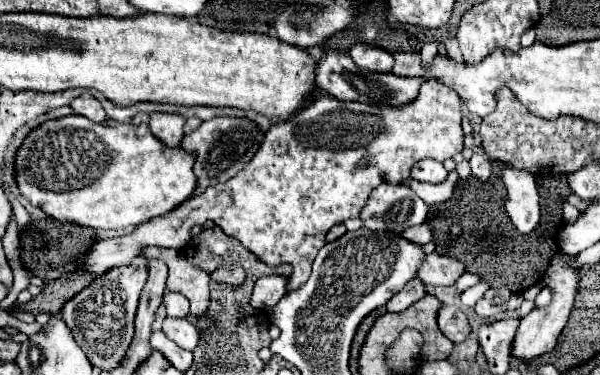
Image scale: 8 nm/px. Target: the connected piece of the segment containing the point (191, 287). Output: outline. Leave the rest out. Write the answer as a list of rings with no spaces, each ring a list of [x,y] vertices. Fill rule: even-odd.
[[[145,249],[145,255],[161,257],[167,263],[167,289],[185,293],[185,297],[191,301],[191,319],[203,317],[209,309],[209,281],[213,277],[191,265],[179,249]]]

